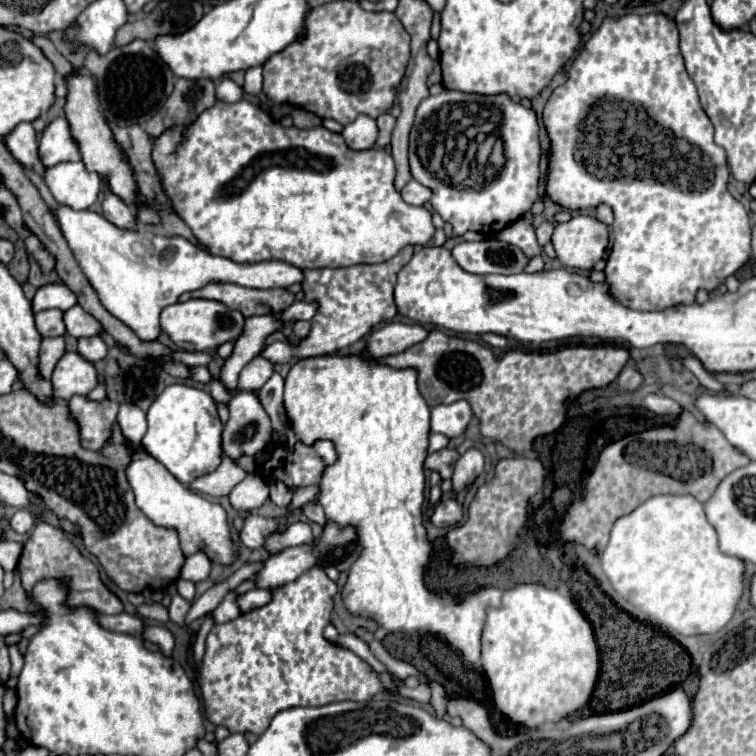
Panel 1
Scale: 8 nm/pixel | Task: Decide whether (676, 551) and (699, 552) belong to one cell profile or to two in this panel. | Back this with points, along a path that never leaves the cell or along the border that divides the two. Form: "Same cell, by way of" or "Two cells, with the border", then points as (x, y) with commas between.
Same cell, by way of (688, 555)

